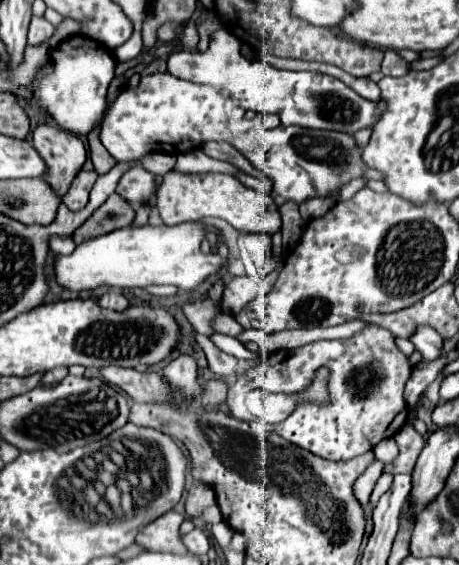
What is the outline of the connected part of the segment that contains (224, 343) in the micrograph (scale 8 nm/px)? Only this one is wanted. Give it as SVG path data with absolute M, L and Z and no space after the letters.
M212 333L212 335L210 335L210 341L212 341L218 349L222 349L224 353L228 353L228 355L234 355L234 357L240 357L240 359L250 359L252 363L258 359L256 353L248 351L248 349L246 349L238 339L234 339L234 337L220 335L220 333Z

